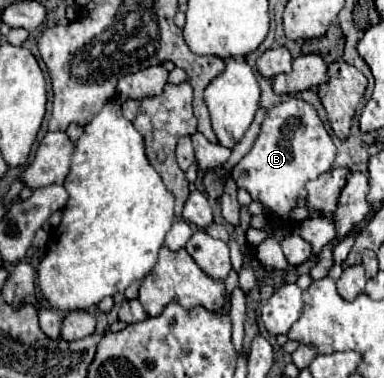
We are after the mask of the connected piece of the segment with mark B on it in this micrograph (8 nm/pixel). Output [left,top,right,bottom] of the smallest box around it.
[233,97,335,219]

